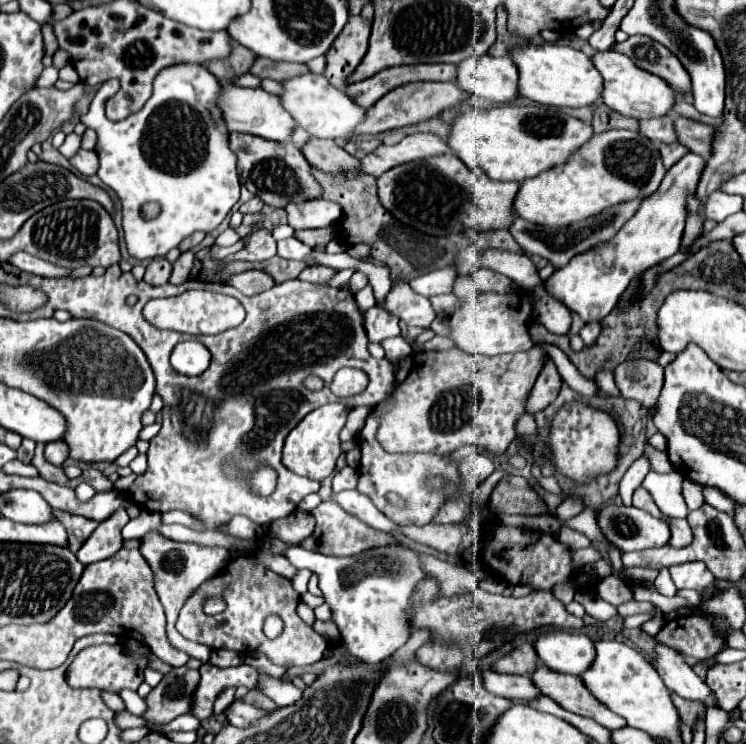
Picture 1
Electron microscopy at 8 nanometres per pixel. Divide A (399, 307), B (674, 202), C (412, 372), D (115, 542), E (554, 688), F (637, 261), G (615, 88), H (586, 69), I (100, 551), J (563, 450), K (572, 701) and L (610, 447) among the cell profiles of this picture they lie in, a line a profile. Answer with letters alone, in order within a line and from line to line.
A
B F
C
D I
E K
G
H
J L

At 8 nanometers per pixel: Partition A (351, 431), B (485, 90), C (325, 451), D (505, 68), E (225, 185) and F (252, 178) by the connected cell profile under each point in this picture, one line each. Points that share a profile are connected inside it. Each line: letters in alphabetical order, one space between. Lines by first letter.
A
B D
C
E
F

